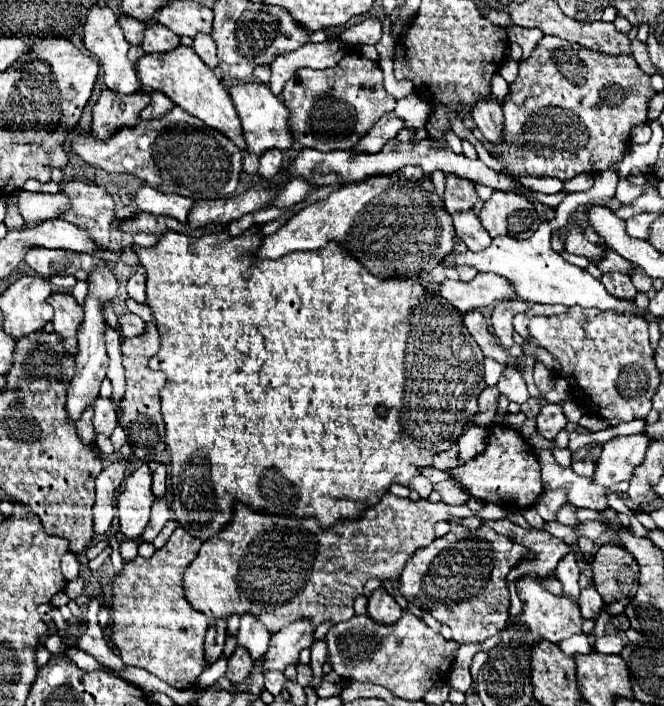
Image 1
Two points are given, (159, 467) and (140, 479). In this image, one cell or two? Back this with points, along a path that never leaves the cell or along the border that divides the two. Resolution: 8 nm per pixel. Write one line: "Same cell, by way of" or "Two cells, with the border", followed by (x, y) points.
Two cells, with the border (147, 462), (152, 474), (152, 491), (156, 497)

